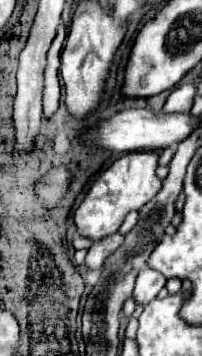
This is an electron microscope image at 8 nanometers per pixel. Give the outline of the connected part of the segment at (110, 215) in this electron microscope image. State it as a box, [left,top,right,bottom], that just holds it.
[74,151,162,243]

